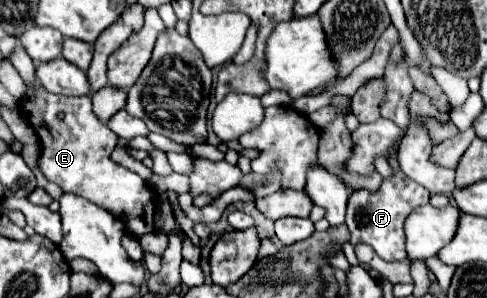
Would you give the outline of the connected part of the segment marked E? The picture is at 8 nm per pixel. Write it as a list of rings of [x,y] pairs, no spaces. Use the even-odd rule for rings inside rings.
[[[35,84],[35,88],[27,88],[23,94],[19,110],[37,134],[37,166],[47,180],[59,184],[63,192],[83,196],[89,202],[105,208],[109,214],[117,216],[125,224],[125,230],[135,238],[155,232],[155,214],[159,204],[157,192],[153,192],[149,182],[145,182],[141,176],[111,160],[111,152],[119,138],[93,114],[89,96],[57,96],[43,90],[41,84]],[[59,112],[65,112],[65,120],[57,118]]]

